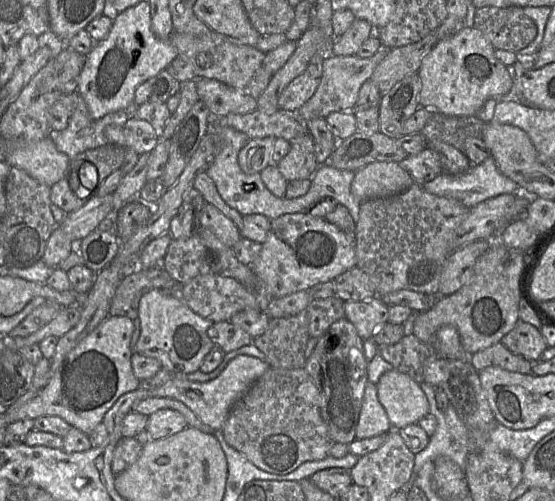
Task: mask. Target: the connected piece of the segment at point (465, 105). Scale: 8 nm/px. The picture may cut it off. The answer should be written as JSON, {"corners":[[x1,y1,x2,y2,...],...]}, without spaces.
{"corners":[[463,26,453,35,439,41,423,57,418,73,421,78,420,106,449,115,475,116,488,100,498,100,513,93,513,88,515,91,512,70,496,58,493,45,475,27]]}

